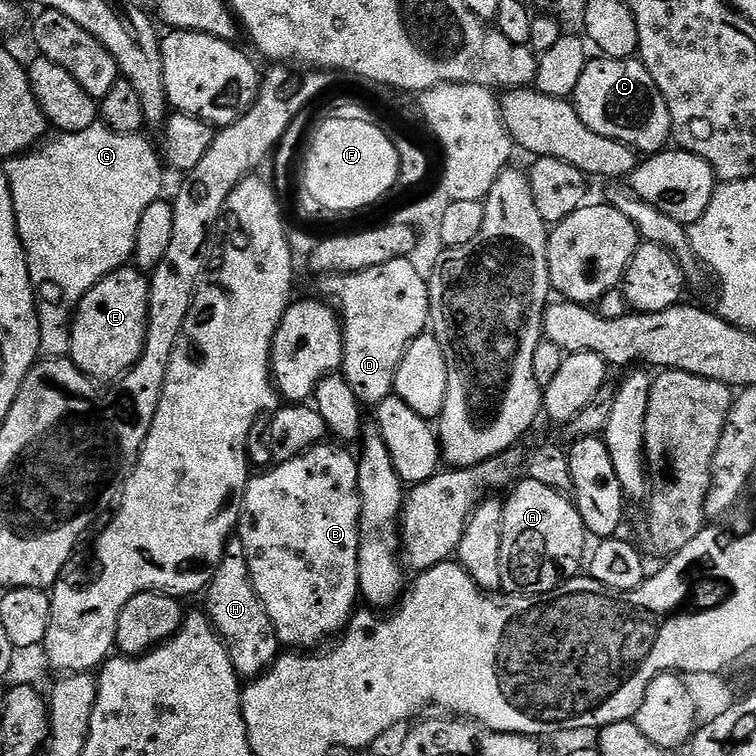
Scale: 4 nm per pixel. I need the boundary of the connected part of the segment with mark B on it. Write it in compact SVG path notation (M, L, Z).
M328 442L321 443L319 446L315 448L309 448L308 451L304 452L300 456L296 456L292 460L285 460L283 462L277 463L275 466L276 468L272 468L269 470L265 476L260 476L257 478L249 479L248 488L244 491L244 507L240 514L240 522L238 525L238 540L240 536L240 544L244 549L242 549L242 555L244 561L248 564L248 569L250 570L250 578L254 582L254 590L256 593L260 595L260 601L264 604L264 609L266 610L266 614L269 618L272 619L272 628L276 632L276 636L280 639L281 645L287 646L288 644L290 647L289 649L292 650L312 650L315 644L320 644L323 642L327 636L335 637L337 634L343 633L344 629L348 626L348 621L352 619L354 613L357 611L358 601L361 599L360 595L360 579L358 578L358 550L360 549L360 495L358 494L358 490L356 489L356 483L358 482L358 470L356 469L356 461L357 457L355 455L352 456L348 452L343 452L340 448L331 448L328 445Z

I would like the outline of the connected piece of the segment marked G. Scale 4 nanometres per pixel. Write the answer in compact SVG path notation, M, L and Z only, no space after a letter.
M98 122L86 130L64 134L56 139L60 140L54 141L53 144L48 144L49 142L41 143L35 150L29 150L21 155L11 157L5 163L8 165L3 165L2 168L2 171L4 171L8 179L10 194L14 202L16 225L18 226L20 241L24 247L25 254L28 255L28 269L30 270L30 278L32 279L32 292L36 295L36 313L38 314L38 322L40 323L40 351L48 358L60 358L56 356L67 357L71 353L72 329L70 325L77 306L80 305L82 298L95 284L106 278L110 273L125 267L133 259L136 250L138 222L142 222L142 214L146 214L148 207L155 200L161 199L162 196L162 192L160 192L160 176L156 173L159 168L162 168L162 160L158 155L157 149L156 152L152 149L151 142L144 137L144 134L123 136L112 131L107 124Z

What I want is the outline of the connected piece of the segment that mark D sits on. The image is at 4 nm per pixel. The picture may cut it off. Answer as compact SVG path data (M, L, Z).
M411 259L391 260L382 266L374 266L365 272L332 274L327 277L331 303L338 309L340 326L344 330L344 362L342 375L354 390L356 399L364 406L381 404L393 395L396 371L400 358L419 336L429 331L430 294L425 273L412 265Z

